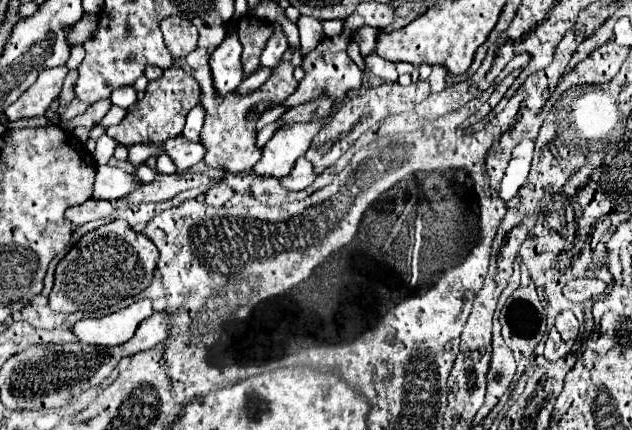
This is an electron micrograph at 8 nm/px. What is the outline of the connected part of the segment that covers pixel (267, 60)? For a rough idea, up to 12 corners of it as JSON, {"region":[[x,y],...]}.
{"region":[[282,26],[274,34],[262,52],[262,67],[276,67],[288,48]]}

